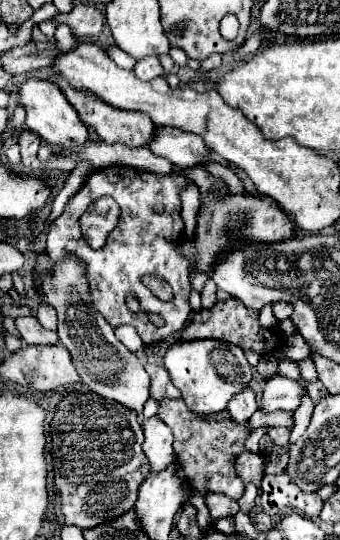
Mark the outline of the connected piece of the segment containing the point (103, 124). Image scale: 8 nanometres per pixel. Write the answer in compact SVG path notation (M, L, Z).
M53 78L53 82L57 82L57 86L65 92L67 100L75 106L75 110L79 112L79 118L83 122L87 122L103 142L109 144L125 144L125 146L149 146L149 142L155 138L157 126L151 122L151 118L147 114L139 114L139 112L125 112L125 110L117 110L109 104L105 104L103 100L93 98L91 94L81 94L77 90L73 90L63 78Z

